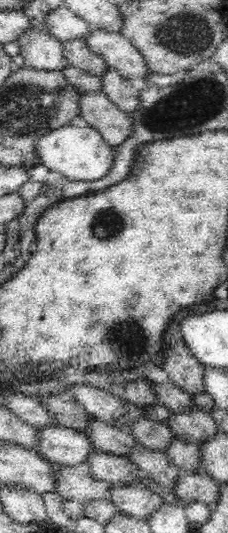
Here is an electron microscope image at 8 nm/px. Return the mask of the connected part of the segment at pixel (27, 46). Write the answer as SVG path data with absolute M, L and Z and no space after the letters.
M32 28L20 35L18 44L26 68L61 71L70 66L62 50L63 43L51 37L49 33L38 31L38 28Z

